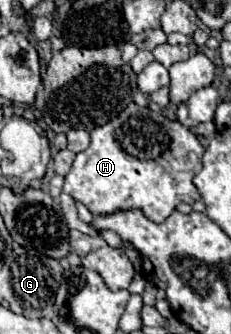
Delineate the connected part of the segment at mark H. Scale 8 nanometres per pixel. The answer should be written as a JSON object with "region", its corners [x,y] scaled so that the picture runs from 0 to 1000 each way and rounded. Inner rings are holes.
{"region":[[[563,308],[502,356],[407,386],[390,410],[390,440],[329,464],[312,506],[277,536],[277,578],[364,608],[398,644],[485,644],[511,632],[606,626],[649,662],[701,668],[779,608],[840,614],[866,596],[831,530],[874,506],[887,443],[788,368],[727,362],[649,320],[597,320],[589,308]]]}

